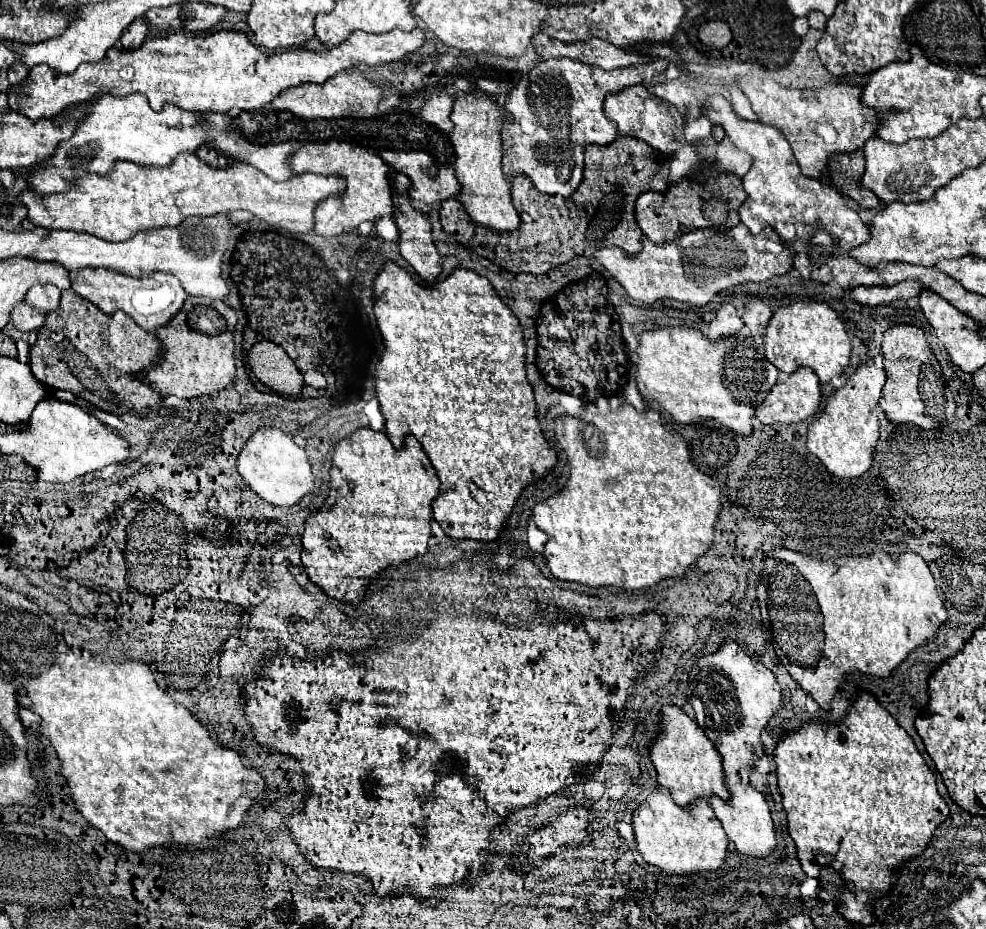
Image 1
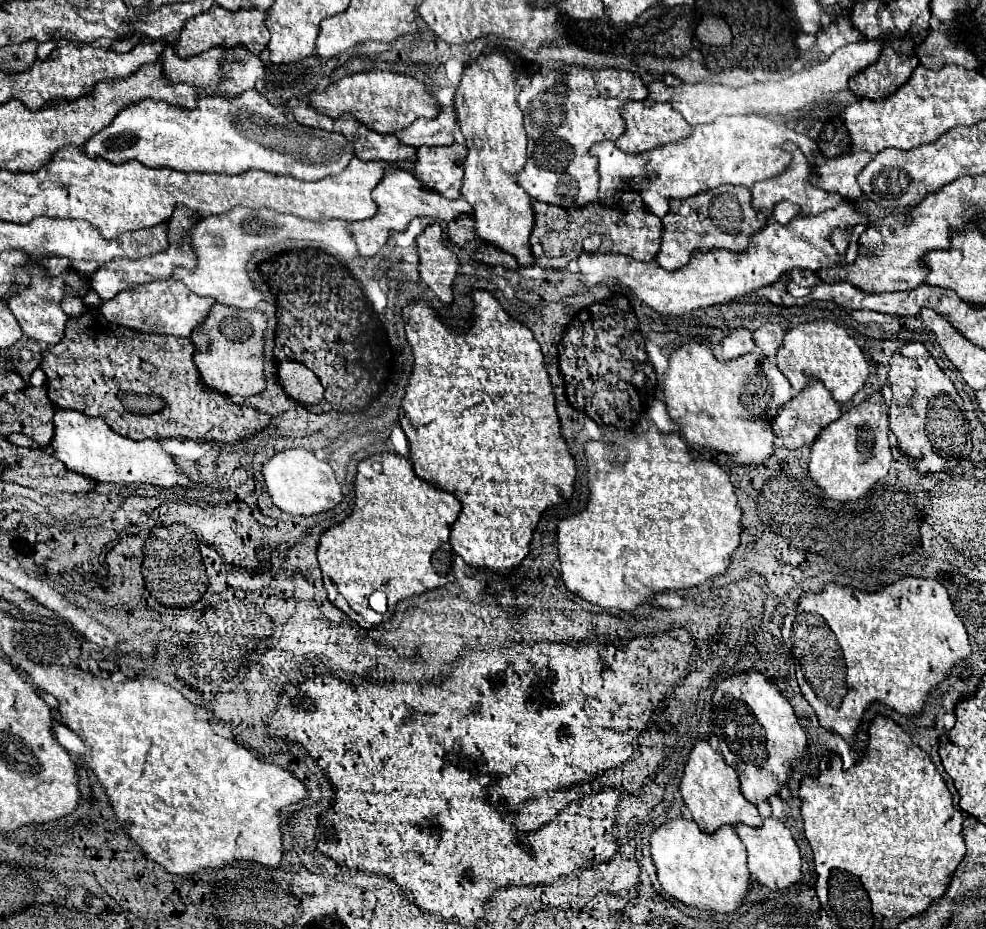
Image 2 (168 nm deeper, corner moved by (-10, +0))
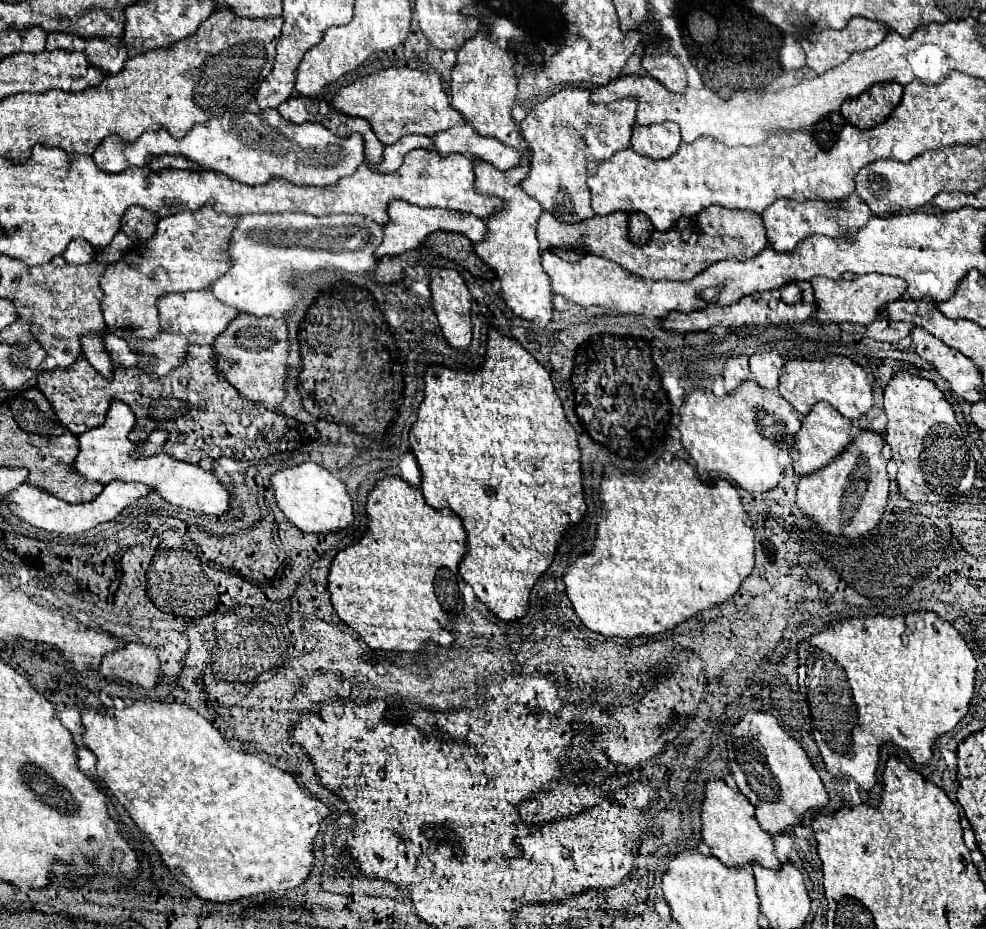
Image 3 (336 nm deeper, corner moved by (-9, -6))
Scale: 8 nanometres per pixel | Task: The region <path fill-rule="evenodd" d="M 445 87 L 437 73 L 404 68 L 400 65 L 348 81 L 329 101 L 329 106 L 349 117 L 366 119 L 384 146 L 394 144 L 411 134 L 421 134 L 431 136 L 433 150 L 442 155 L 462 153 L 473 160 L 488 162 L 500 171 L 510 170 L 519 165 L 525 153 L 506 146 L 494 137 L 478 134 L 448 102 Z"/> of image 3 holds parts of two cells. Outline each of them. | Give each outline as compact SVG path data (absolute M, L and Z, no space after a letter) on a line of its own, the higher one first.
M400 65L348 81L329 101L329 106L349 117L366 119L378 140L388 146L411 134L431 136L465 122L448 102L445 87L437 73Z
M467 122L431 135L431 139L433 150L442 155L462 153L473 160L488 162L500 171L516 167L525 157L525 153L506 146L494 137L478 134Z

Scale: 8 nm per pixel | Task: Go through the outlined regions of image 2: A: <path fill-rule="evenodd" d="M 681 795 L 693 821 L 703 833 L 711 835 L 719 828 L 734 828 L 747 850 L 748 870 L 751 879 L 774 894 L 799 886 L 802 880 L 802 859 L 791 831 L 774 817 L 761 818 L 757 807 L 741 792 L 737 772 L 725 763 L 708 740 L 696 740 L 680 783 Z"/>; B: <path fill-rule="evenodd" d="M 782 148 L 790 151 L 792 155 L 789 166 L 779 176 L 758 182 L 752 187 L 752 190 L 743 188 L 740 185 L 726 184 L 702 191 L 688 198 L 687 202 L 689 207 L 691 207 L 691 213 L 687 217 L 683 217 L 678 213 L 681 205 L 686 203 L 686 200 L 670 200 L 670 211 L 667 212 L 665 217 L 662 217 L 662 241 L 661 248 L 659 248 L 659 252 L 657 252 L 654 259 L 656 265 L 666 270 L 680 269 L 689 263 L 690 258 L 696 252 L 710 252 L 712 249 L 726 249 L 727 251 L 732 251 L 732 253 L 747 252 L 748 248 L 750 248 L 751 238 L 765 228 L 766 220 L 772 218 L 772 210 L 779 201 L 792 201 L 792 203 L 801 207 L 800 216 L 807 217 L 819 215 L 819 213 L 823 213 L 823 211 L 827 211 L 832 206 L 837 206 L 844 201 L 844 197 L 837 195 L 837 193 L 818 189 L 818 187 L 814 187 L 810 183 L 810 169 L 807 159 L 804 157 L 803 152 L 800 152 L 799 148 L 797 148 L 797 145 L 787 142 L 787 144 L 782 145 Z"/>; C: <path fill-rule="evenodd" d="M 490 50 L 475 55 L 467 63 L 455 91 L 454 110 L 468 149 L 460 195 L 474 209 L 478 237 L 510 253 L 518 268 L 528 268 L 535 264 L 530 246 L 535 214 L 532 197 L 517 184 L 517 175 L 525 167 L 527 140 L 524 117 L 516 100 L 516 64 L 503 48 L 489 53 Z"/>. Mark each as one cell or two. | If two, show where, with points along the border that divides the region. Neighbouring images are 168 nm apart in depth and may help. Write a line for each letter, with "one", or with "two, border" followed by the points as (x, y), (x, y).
A: two, border (764, 819), (759, 827), (737, 824), (734, 828)
B: two, border (751, 190), (751, 204), (754, 210), (765, 220)
C: one

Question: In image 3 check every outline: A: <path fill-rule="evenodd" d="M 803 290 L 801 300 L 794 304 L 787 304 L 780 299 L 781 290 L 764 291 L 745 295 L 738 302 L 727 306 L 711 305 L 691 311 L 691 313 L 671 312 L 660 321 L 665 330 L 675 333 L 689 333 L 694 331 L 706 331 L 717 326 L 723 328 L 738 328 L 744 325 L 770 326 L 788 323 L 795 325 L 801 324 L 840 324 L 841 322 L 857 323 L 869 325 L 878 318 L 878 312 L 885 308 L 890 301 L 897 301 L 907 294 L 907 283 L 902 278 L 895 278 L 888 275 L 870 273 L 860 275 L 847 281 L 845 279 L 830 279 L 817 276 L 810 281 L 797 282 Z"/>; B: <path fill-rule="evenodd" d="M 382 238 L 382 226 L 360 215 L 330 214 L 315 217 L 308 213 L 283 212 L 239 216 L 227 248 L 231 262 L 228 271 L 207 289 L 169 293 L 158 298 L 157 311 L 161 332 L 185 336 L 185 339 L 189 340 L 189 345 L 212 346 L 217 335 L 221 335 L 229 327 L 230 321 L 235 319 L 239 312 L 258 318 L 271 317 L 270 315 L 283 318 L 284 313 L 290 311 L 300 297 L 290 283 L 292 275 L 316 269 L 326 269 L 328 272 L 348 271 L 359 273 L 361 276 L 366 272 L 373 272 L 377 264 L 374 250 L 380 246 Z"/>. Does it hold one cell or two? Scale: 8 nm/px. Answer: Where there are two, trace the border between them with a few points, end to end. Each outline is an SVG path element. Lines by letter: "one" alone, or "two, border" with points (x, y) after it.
A: two, border (810, 281), (814, 303), (817, 306), (817, 310), (811, 317), (812, 321)
B: two, border (209, 288), (220, 300), (239, 311)

